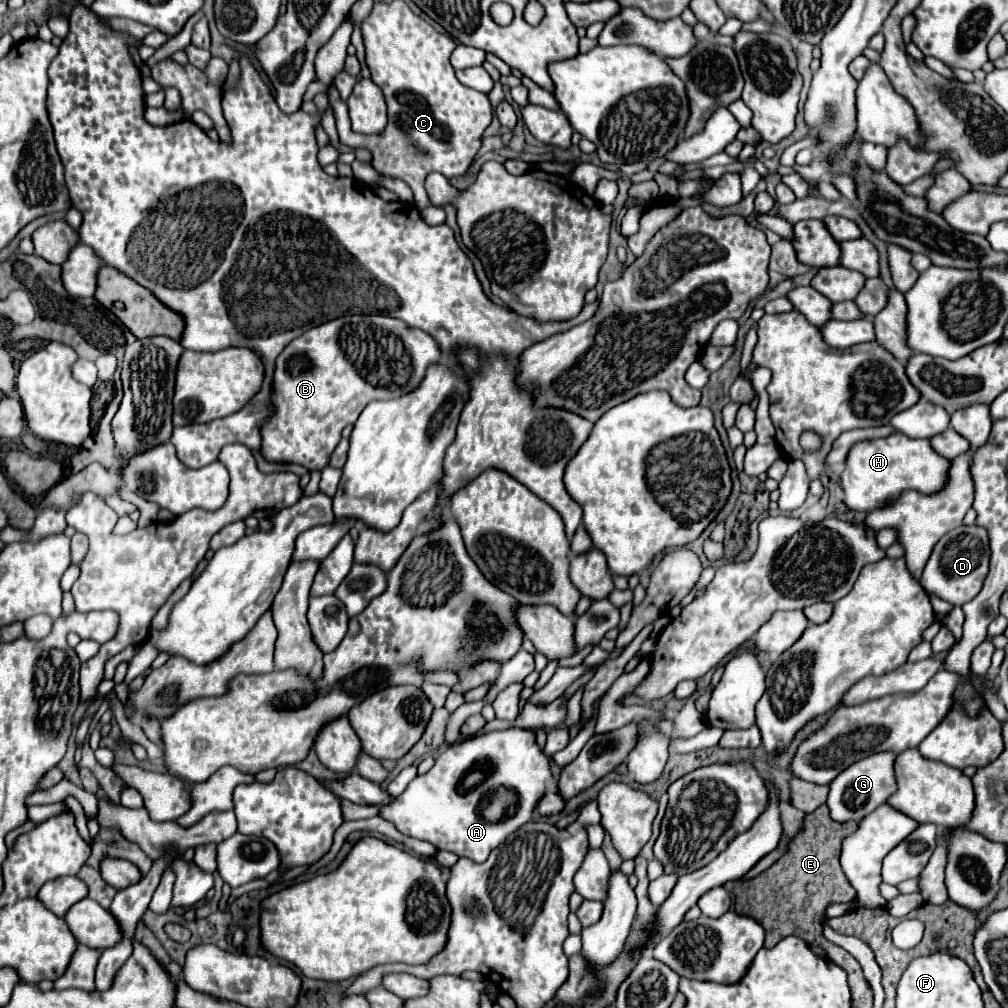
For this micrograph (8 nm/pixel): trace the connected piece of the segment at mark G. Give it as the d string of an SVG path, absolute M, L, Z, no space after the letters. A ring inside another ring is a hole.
M881 751L875 755L869 755L867 759L861 759L847 767L839 777L835 777L829 785L829 797L827 797L827 807L831 819L843 823L843 821L861 821L865 815L869 815L875 807L887 801L891 793L897 791L897 779L895 779L895 763L897 753L893 751Z

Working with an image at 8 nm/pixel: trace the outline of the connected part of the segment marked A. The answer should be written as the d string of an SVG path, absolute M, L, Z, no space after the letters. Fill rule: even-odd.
M515 725L497 729L487 735L469 739L461 745L449 745L437 757L435 765L425 773L417 775L391 805L379 809L379 817L393 823L397 831L407 837L429 841L437 849L451 851L459 857L469 857L475 863L483 863L489 853L503 843L503 839L533 819L535 803L545 793L547 781L551 781L551 769L547 755L541 753L535 733L531 729L519 729Z

